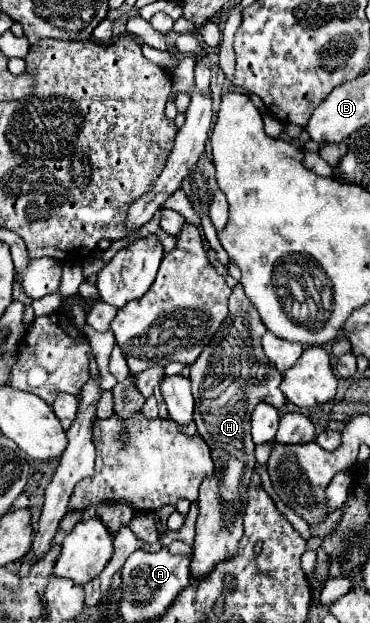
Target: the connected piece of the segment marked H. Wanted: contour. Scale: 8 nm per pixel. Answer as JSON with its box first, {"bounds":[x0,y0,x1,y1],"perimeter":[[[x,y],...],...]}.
{"bounds":[190,285,286,579],"perimeter":[[[242,285],[232,291],[228,311],[232,317],[238,311],[246,311],[248,321],[224,321],[220,331],[216,331],[208,347],[204,347],[196,363],[190,367],[192,393],[196,401],[194,423],[198,427],[198,435],[208,443],[214,459],[214,475],[204,479],[198,497],[200,513],[196,521],[196,541],[192,547],[194,557],[190,563],[192,577],[196,579],[208,575],[216,563],[234,557],[242,537],[246,491],[256,467],[254,443],[250,437],[250,413],[258,403],[270,403],[274,407],[282,407],[286,403],[284,393],[280,391],[282,375],[272,367],[272,361],[262,351],[260,339],[266,333],[266,327],[256,307],[252,307],[250,299],[244,295]]]}

